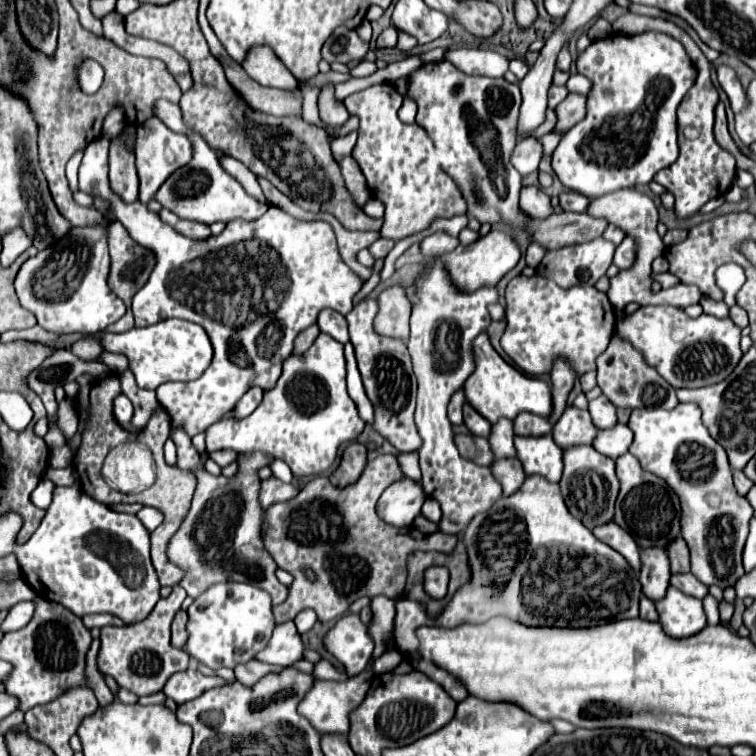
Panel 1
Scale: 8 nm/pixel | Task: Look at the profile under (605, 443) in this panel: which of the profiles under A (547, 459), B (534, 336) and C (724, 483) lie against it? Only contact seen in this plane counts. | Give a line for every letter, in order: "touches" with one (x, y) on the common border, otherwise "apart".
A: apart
B: apart
C: touches (632, 437)

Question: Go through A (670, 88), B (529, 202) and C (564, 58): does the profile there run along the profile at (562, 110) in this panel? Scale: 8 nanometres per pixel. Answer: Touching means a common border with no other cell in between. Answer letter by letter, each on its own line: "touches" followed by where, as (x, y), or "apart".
A: touches (583, 118)
B: apart
C: apart

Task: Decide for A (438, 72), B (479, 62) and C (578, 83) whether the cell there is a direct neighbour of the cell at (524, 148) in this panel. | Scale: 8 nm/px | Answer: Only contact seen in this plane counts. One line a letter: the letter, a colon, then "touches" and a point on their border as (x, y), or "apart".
A: touches (512, 163)
B: apart
C: apart

